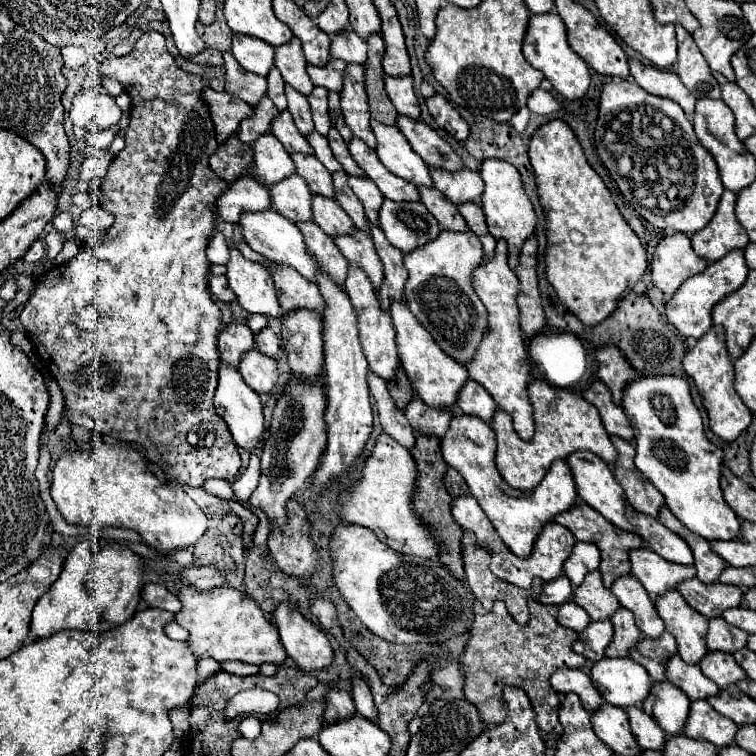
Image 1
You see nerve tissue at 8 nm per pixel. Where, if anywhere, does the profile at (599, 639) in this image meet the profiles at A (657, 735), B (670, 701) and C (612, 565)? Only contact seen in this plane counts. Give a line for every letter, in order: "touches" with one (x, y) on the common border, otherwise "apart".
A: apart
B: apart
C: apart

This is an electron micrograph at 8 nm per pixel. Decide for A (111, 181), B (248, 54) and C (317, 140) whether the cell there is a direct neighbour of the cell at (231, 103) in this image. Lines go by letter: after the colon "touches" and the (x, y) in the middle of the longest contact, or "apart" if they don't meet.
A: touches (209, 115)
B: apart
C: apart

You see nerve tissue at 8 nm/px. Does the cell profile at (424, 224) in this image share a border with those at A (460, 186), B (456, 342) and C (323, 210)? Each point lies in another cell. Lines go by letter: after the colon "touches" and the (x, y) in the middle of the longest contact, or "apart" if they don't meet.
A: apart
B: touches (424, 244)
C: apart

